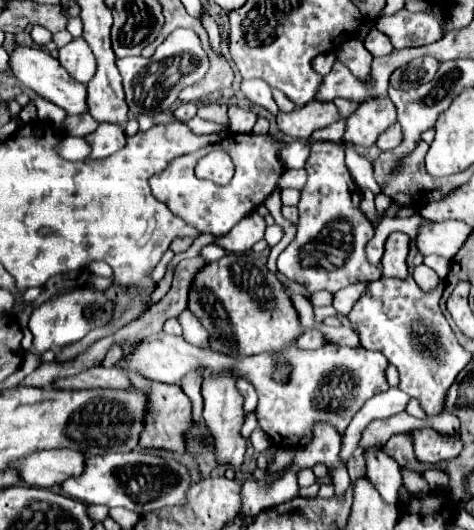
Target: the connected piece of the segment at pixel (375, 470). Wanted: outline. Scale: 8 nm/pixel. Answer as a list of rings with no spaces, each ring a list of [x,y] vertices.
[[[366,450],[366,466],[368,466],[368,480],[376,488],[376,492],[384,498],[386,504],[398,502],[398,488],[402,486],[402,474],[400,466],[392,462],[392,458],[386,458],[382,450]]]

